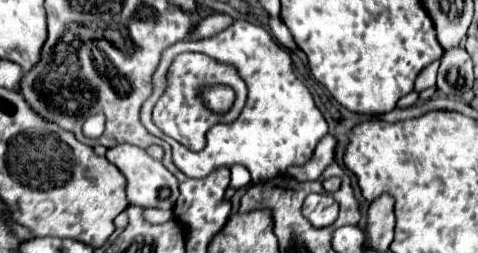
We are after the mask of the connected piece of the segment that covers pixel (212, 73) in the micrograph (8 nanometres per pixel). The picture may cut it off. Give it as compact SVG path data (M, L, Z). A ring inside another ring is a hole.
M179 54L171 68L169 68L169 88L167 92L163 94L163 98L157 102L155 110L153 110L153 122L171 138L175 138L177 142L181 142L183 146L187 146L189 150L203 150L207 140L205 140L205 134L207 130L221 121L222 123L235 122L245 106L245 100L247 100L247 86L243 81L243 78L237 74L235 66L229 66L229 64L221 64L205 54ZM207 84L227 84L235 90L236 98L233 104L233 108L219 116L219 114L213 114L211 110L205 108L205 104L201 102L199 98L199 88L201 86L207 86Z

